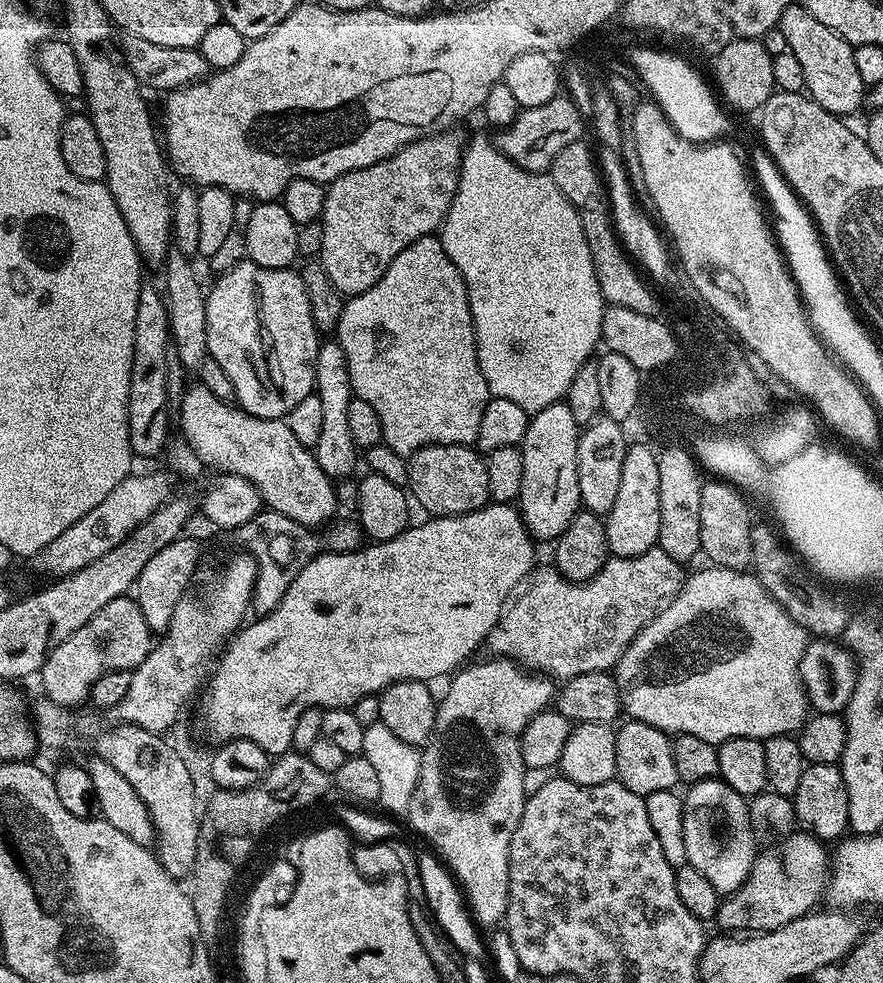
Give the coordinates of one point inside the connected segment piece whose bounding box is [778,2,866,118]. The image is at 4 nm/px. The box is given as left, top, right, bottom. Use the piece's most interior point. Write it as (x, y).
(833, 79)

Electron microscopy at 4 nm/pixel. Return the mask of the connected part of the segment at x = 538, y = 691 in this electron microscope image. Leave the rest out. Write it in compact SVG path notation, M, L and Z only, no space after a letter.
M500 658L488 659L492 660L461 667L447 681L448 689L444 697L439 697L436 706L431 741L423 745L420 752L420 773L406 815L413 830L433 844L431 847L436 856L443 861L463 892L473 920L484 930L496 923L499 925L508 912L510 842L514 830L518 830L526 799L520 735L529 722L554 700L554 684L549 677Z

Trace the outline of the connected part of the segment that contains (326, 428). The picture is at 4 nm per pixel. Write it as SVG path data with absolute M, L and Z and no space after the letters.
M328 338L323 341L316 355L316 387L314 393L322 402L323 423L318 442L314 447L318 466L333 482L349 479L358 464L358 449L354 438L350 436L350 426L346 410L354 398L350 370L346 366L346 354L339 340Z

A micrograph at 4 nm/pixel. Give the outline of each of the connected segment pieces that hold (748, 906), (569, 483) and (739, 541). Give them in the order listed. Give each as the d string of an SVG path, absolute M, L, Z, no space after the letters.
M805 832L792 833L780 843L767 845L762 851L757 853L754 866L751 868L751 872L748 875L746 882L743 883L742 887L740 887L738 891L731 893L721 903L721 906L717 912L717 925L720 924L722 927L724 927L721 929L724 929L728 932L768 932L771 929L783 928L785 925L789 924L790 921L794 921L798 919L798 917L805 916L809 912L813 911L817 907L816 902L819 900L819 898L821 900L825 890L827 889L827 882L831 871L830 854L828 850L825 850L825 848L827 847L821 841L817 840L815 836L811 836Z
M566 402L546 406L546 410L535 413L529 419L524 443L519 445L522 490L518 511L529 534L537 541L555 542L581 511L578 494L578 442L581 431L581 425L574 422L574 414L570 414L570 406Z
M709 479L702 483L702 542L700 551L709 565L739 572L751 569L752 551L750 550L750 534L754 517L744 501L745 493L731 483L721 479Z

